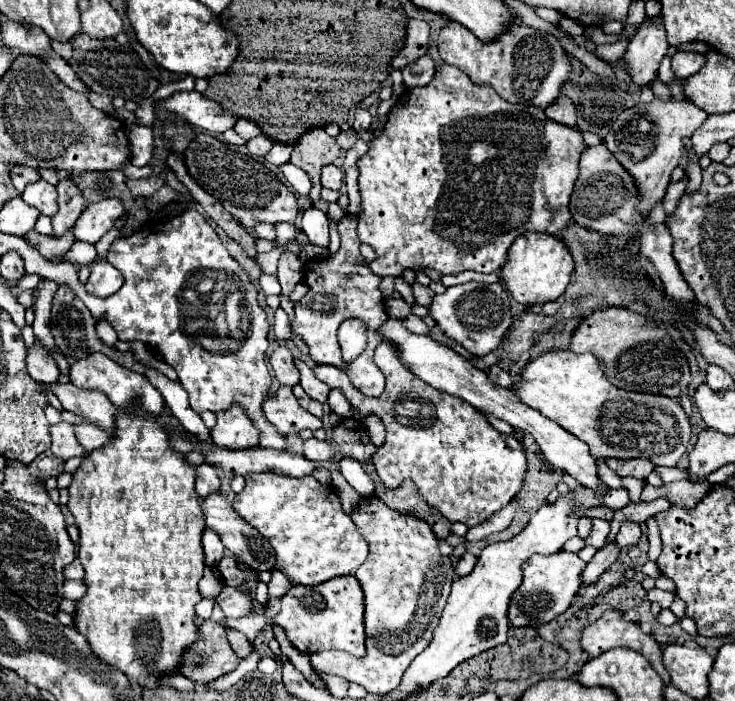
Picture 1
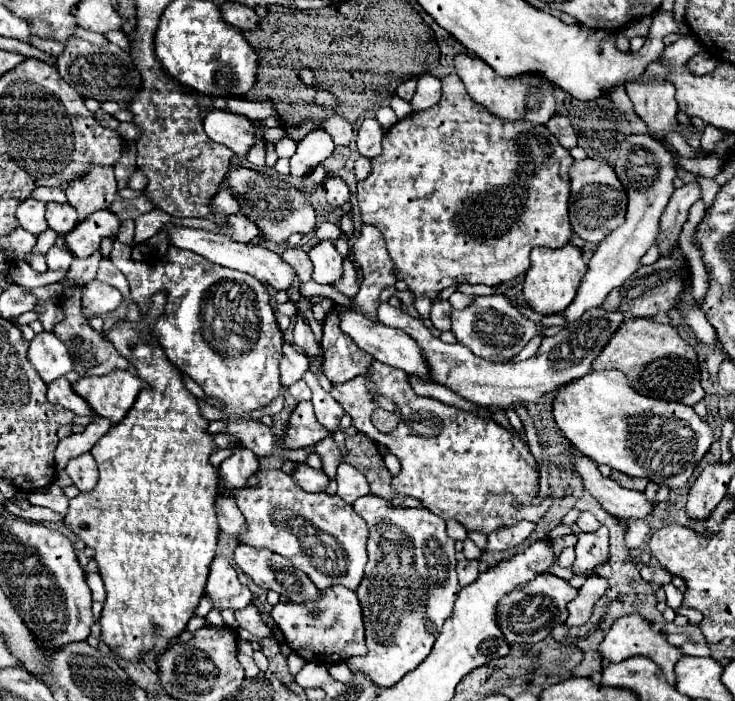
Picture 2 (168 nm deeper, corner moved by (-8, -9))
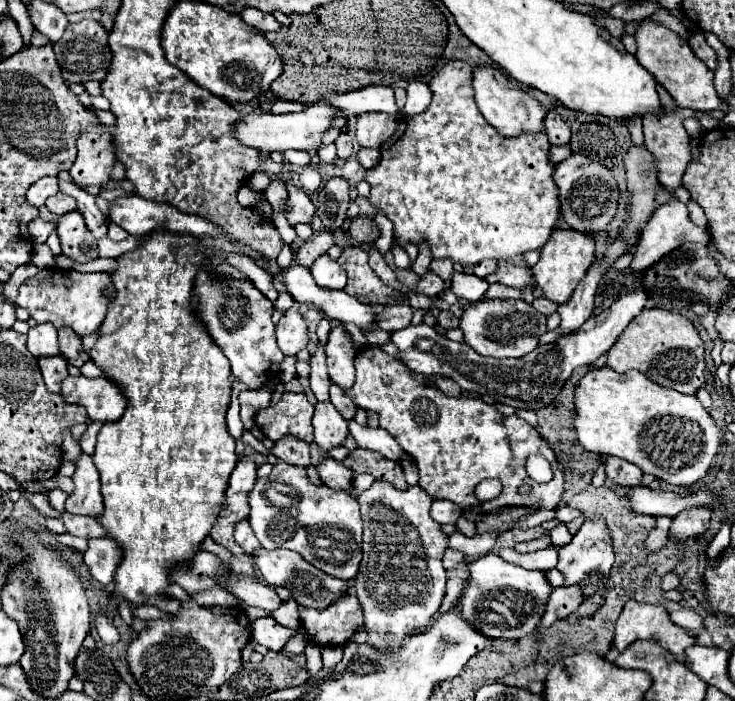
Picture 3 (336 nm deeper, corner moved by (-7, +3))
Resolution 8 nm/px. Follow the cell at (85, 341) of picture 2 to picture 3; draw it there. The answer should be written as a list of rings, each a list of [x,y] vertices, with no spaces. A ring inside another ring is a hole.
[[[70,326],[58,328],[58,340],[60,340],[62,356],[64,356],[72,366],[82,368],[82,366],[90,360],[90,354],[82,350],[82,338],[80,338]]]

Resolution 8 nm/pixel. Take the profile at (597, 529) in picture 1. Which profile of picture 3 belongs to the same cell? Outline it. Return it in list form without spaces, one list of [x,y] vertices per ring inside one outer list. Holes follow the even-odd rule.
[[[594,516],[592,520],[584,520],[580,530],[574,534],[572,542],[558,550],[558,570],[566,576],[566,586],[580,584],[584,596],[592,596],[600,586],[604,586],[608,572],[614,564],[614,550],[610,546],[610,532],[602,516]]]

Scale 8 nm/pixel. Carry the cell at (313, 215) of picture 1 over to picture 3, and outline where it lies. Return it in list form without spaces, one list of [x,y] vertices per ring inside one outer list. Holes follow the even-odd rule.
[[[320,254],[312,264],[312,276],[324,288],[344,288],[346,286],[346,272],[344,268],[332,260],[328,254]]]

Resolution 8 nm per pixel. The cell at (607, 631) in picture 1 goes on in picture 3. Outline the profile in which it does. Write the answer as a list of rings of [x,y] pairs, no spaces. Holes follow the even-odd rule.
[[[630,600],[620,618],[616,620],[616,632],[614,632],[614,646],[618,648],[618,652],[624,652],[632,642],[636,640],[654,640],[658,642],[664,650],[668,650],[678,662],[684,662],[684,650],[688,646],[692,646],[696,640],[680,626],[676,626],[670,618],[668,612],[664,610],[664,606],[654,606],[654,604],[642,604],[636,600]]]

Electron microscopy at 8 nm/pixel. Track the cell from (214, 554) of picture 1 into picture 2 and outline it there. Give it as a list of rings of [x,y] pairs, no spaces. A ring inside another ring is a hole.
[[[281,470],[257,472],[257,476],[261,480],[257,488],[233,492],[239,510],[247,520],[243,544],[249,542],[249,546],[267,548],[285,556],[295,568],[305,572],[319,590],[337,584],[355,590],[367,564],[367,526],[353,506],[345,504],[339,496],[329,496],[325,492],[309,494]]]

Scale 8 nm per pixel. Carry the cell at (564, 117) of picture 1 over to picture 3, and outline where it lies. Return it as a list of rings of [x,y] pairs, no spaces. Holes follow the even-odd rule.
[[[550,110],[546,114],[544,130],[548,134],[550,144],[568,144],[570,142],[570,126],[566,124],[566,120],[556,110]]]

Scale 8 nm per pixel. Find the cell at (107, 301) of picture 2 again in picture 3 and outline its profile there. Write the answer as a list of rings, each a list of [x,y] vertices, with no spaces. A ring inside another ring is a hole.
[[[40,270],[34,278],[26,280],[20,286],[20,294],[16,298],[18,306],[24,306],[30,310],[30,316],[36,322],[52,322],[56,328],[60,326],[70,326],[74,328],[80,336],[86,336],[102,324],[110,296],[108,290],[112,286],[112,276],[108,272],[94,272],[94,274],[84,274],[84,272],[66,272],[66,270]]]

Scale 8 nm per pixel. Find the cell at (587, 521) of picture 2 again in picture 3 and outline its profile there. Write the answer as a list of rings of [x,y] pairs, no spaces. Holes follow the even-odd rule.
[[[560,506],[560,508],[556,508],[556,518],[560,520],[560,522],[564,522],[564,524],[568,524],[570,520],[574,520],[574,518],[578,518],[578,516],[584,516],[580,510],[576,510],[576,508],[570,508],[570,506]]]

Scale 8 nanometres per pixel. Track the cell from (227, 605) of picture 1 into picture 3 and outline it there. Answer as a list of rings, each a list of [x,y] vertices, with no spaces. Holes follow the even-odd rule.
[[[264,616],[264,618],[258,618],[252,624],[252,634],[254,634],[256,642],[260,642],[262,646],[266,646],[268,650],[278,652],[278,650],[284,648],[286,640],[290,636],[294,636],[294,630],[280,626],[272,616]]]

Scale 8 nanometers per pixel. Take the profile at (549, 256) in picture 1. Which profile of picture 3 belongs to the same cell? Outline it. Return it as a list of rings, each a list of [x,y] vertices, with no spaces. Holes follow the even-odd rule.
[[[554,230],[550,240],[540,250],[540,260],[532,266],[532,274],[536,284],[542,288],[542,296],[552,300],[554,304],[564,304],[578,282],[584,278],[588,266],[594,262],[594,238],[590,234],[582,234],[578,230]]]

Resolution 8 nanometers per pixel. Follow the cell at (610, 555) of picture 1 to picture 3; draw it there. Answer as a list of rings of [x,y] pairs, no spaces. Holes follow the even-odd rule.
[[[578,584],[554,588],[546,604],[546,616],[542,616],[542,626],[552,626],[556,620],[568,618],[582,602],[584,602],[584,594]]]

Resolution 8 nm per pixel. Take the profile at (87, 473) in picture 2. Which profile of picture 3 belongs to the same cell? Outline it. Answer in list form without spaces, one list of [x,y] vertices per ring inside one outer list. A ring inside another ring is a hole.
[[[80,454],[76,460],[74,474],[76,492],[66,500],[66,512],[82,514],[82,516],[98,516],[102,512],[102,496],[100,496],[100,476],[92,462],[92,456]]]

